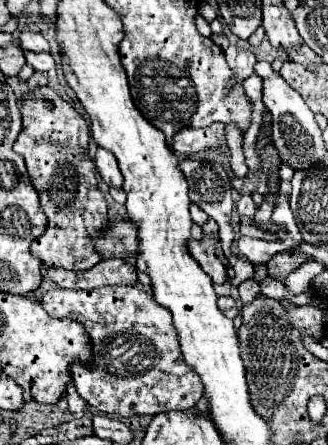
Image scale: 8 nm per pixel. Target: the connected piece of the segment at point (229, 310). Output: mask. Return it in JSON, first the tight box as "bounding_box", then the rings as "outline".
{"bounding_box":[219,296,239,318],"outline":[[[221,296],[219,298],[219,310],[227,316],[227,318],[235,318],[239,314],[237,306],[235,306],[235,300],[231,296]]]}

